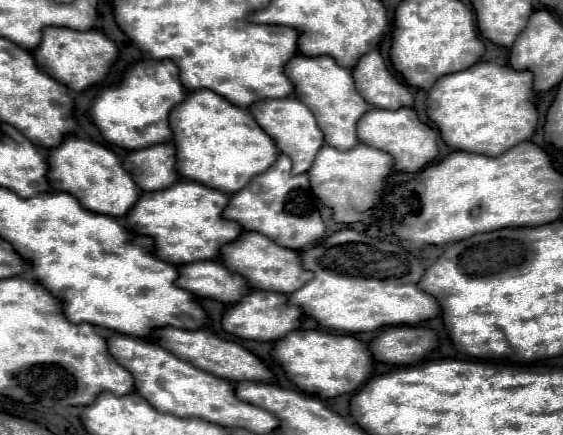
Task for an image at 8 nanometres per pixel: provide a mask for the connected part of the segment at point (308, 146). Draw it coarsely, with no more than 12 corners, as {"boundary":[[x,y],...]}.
{"boundary":[[294,96],[248,106],[290,156],[292,174],[312,166],[324,134]]}

